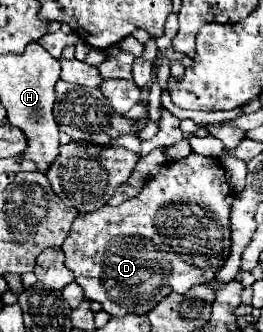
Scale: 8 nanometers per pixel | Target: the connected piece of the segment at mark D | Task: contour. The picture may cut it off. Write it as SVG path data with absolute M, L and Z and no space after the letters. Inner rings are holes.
M192 152L188 158L184 160L178 160L178 162L166 162L160 172L140 190L140 194L120 206L102 206L100 210L96 212L90 212L90 214L78 214L78 218L74 220L74 226L72 226L72 232L68 234L66 242L62 244L62 252L66 256L64 260L64 266L74 274L74 280L82 286L84 290L84 296L88 300L96 300L102 304L102 308L110 314L110 316L126 316L126 314L146 314L150 312L162 298L166 298L168 294L176 292L176 294L186 294L192 286L196 284L204 284L204 282L212 282L216 272L224 266L226 262L226 256L230 254L230 226L228 226L228 218L230 218L230 206L232 206L232 200L234 200L234 190L228 186L226 178L224 178L224 168L218 160L214 158L208 158L208 156L200 156L196 152ZM182 202L182 204L198 204L198 206L204 206L204 208L176 208L176 204ZM174 244L186 244L186 256L184 254L178 254L174 252Z

